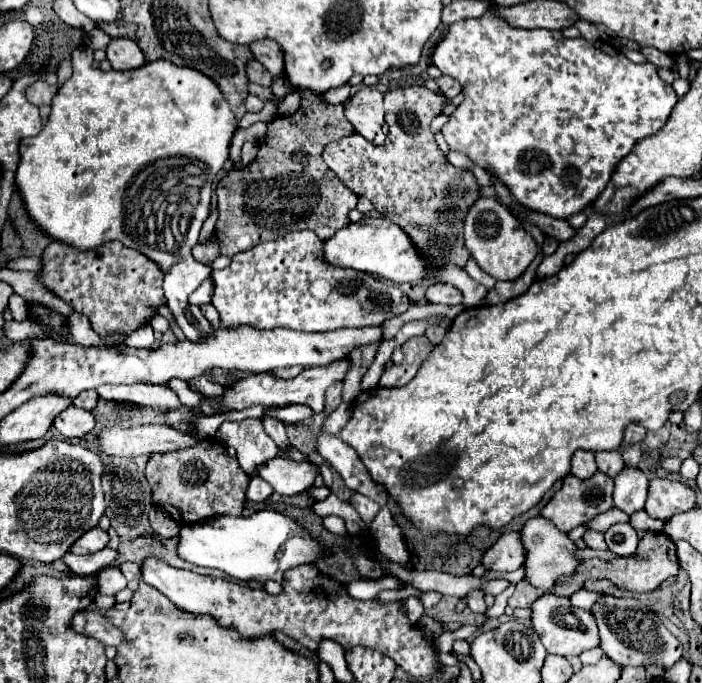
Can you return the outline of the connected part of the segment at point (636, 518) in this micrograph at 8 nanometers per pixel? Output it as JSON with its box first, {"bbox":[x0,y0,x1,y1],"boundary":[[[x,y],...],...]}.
{"bbox":[630,510,664,532],"boundary":[[[644,510],[632,514],[632,516],[630,516],[630,524],[632,524],[632,528],[636,528],[638,532],[660,532],[660,528],[664,528],[663,521],[650,518]]]}

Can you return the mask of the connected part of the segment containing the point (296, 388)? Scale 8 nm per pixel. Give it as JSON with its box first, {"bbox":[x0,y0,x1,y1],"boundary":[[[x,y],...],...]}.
{"bbox":[202,358,352,414],"boundary":[[[348,358],[344,360],[334,360],[328,366],[316,366],[316,368],[304,368],[296,378],[292,380],[282,380],[274,378],[272,374],[252,374],[232,388],[224,388],[224,398],[220,400],[206,400],[202,404],[204,414],[214,414],[216,410],[244,410],[254,404],[264,404],[264,406],[286,406],[286,404],[306,404],[310,406],[316,414],[324,412],[324,392],[334,384],[342,382],[350,370],[352,362]]]}

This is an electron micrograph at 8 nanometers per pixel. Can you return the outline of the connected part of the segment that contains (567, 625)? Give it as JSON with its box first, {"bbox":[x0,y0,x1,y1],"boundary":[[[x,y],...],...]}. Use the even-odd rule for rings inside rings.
{"bbox":[528,592,600,658],"boundary":[[[546,592],[538,600],[534,600],[528,608],[532,610],[532,616],[530,616],[532,628],[538,632],[540,642],[544,644],[548,654],[572,658],[572,656],[580,656],[584,650],[596,648],[600,644],[594,616],[588,610],[580,610],[580,608],[572,606],[570,598]]]}

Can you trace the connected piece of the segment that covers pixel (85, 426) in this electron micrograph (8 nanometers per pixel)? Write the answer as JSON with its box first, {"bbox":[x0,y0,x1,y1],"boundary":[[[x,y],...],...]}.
{"bbox":[54,404,96,438],"boundary":[[[74,404],[68,406],[64,412],[60,412],[60,416],[56,416],[56,420],[54,420],[54,428],[66,438],[90,434],[94,430],[94,424],[96,424],[96,420],[94,420],[92,412],[76,408]]]}

